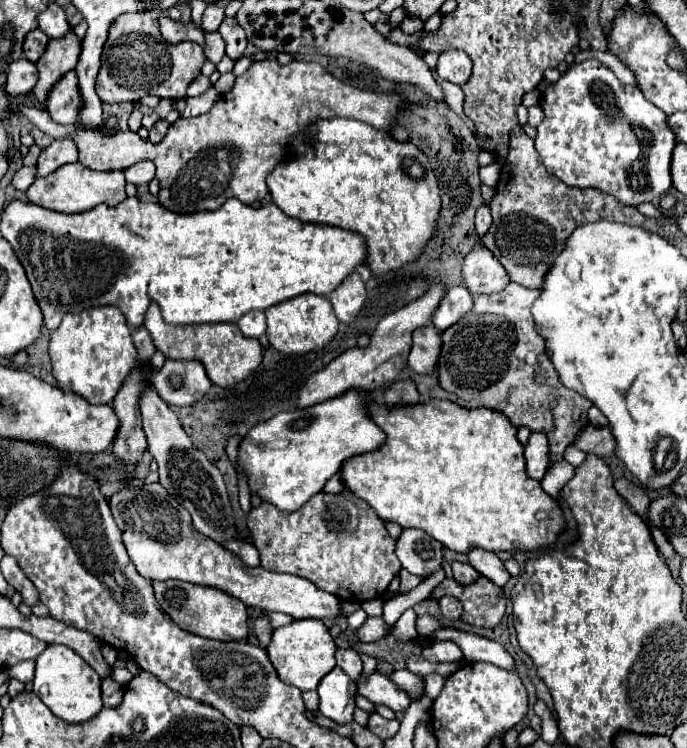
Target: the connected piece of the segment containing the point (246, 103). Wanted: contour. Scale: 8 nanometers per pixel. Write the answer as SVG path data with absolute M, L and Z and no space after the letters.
M265 58L253 62L253 66L243 74L237 76L233 88L219 96L213 108L201 116L185 118L181 116L175 124L171 124L167 136L159 144L151 144L149 140L139 138L137 132L117 132L113 136L101 136L97 132L79 130L77 126L61 126L49 118L47 110L35 106L21 106L9 94L9 104L17 106L21 114L29 118L41 132L49 134L51 138L71 138L79 150L79 162L93 170L112 171L124 170L141 160L151 160L157 166L157 180L159 180L159 204L167 210L177 214L193 214L199 210L217 210L227 198L239 198L243 204L253 204L261 200L269 190L265 184L267 174L287 156L287 144L293 140L297 132L303 132L311 122L323 118L355 118L361 120L377 130L389 132L397 118L397 94L377 94L347 86L333 78L321 64L317 62L301 62L293 60L281 66L277 60Z

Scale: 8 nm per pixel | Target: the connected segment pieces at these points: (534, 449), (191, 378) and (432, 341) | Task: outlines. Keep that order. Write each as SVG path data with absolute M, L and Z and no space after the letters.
M531 434L527 446L525 446L525 472L529 478L541 480L547 470L545 454L549 454L549 444L545 442L545 434Z
M165 360L163 368L153 374L151 384L171 406L189 406L211 388L199 360Z
M433 324L413 332L413 346L409 352L409 368L417 374L435 374L437 354L441 352L441 336Z

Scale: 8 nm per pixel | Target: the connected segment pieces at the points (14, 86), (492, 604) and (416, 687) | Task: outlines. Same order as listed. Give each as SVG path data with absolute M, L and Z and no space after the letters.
M19 58L9 64L7 70L7 92L11 96L23 96L37 84L37 66L27 58Z
M445 578L431 596L441 598L445 594L451 594L463 602L463 618L469 624L493 628L501 622L505 614L507 598L499 586L495 586L491 580L481 578L481 582L475 582L473 586L461 586L453 578Z
M396 669L388 678L401 690L405 690L411 700L419 700L419 696L423 694L423 686L425 686L423 677L415 675L407 669Z

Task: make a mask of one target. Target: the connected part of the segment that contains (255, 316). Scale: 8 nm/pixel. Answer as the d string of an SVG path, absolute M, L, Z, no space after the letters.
M261 310L247 312L245 316L241 316L241 320L237 324L239 324L239 328L241 328L241 332L245 336L259 338L259 336L265 334L265 328L267 328L267 324L265 324L265 312L261 312Z

